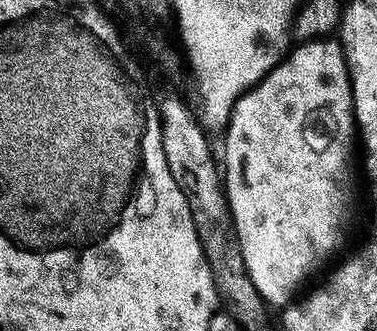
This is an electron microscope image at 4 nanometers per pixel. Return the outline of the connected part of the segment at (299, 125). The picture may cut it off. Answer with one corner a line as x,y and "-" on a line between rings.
337,38
308,39
299,42
265,77
250,90
245,91
234,103
230,121
224,128
226,135
226,163
224,159
224,186
226,200
230,202
230,216
234,218
234,228
242,250
242,260
246,272
262,299
271,308
285,308
287,303
295,302
296,296
307,286
306,282
325,265
330,254
342,239
346,218
350,215
350,202
354,199
354,151
356,155
356,124
354,122
354,98
350,88
350,74
346,68
346,53

